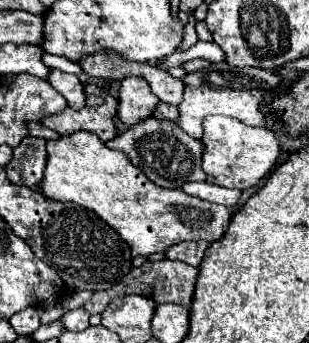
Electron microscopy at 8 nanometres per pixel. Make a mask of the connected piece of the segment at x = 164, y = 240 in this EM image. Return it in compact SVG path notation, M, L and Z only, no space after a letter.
M78 132L72 136L62 136L60 140L48 140L48 164L40 182L40 192L46 198L58 202L74 202L82 208L94 210L130 246L132 256L150 256L154 252L164 252L170 246L186 240L204 240L212 244L224 236L224 230L228 228L232 218L232 212L226 206L202 202L200 198L194 198L184 190L166 190L162 186L156 186L146 178L146 174L142 174L142 170L138 170L126 158L126 154L122 154L120 150L106 148L98 140L98 136L90 132Z

